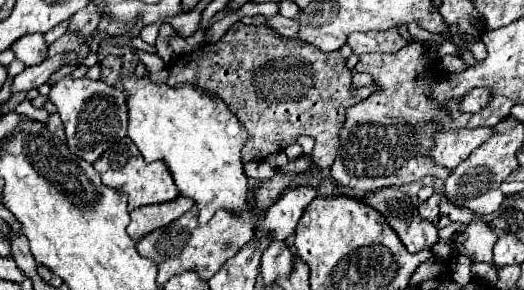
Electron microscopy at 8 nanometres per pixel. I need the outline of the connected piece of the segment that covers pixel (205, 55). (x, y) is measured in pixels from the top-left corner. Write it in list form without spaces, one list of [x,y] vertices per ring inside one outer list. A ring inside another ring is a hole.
[[[236,23],[220,41],[206,43],[188,55],[176,57],[168,65],[168,71],[168,85],[194,83],[206,93],[220,97],[228,105],[228,109],[238,117],[238,121],[248,133],[248,141],[242,147],[242,161],[262,161],[270,153],[278,153],[284,147],[296,143],[300,135],[308,135],[314,139],[314,161],[320,167],[330,169],[340,145],[338,135],[344,125],[346,109],[356,105],[356,101],[368,99],[368,95],[376,93],[374,84],[352,89],[352,73],[346,69],[346,59],[340,55],[340,51],[324,53],[300,39],[288,41],[286,37],[280,37],[264,25]]]

